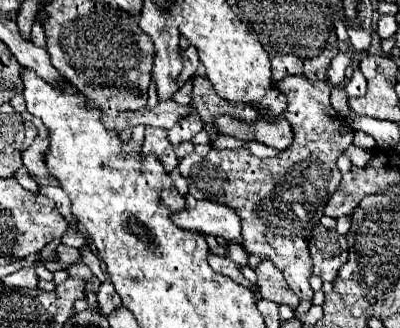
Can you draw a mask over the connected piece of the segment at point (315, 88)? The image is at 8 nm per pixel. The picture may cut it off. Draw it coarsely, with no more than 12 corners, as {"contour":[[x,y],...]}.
{"contour":[[277,83],[295,141],[177,165],[195,199],[231,207],[243,247],[313,301],[309,237],[351,129],[331,83]]}

